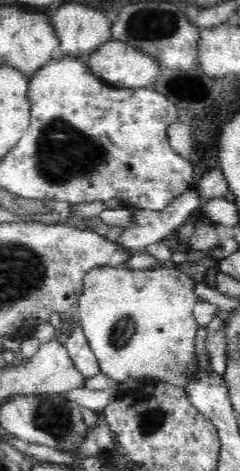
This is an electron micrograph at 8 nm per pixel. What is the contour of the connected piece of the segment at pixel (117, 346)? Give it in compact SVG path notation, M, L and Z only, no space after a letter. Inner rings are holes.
M106 266L91 269L83 279L83 292L76 306L81 328L97 357L100 372L116 383L144 380L180 387L190 385L194 377L209 374L202 358L196 355L195 337L200 325L193 316L193 307L199 300L194 292L195 284L195 279L176 268L133 270L126 266Z

